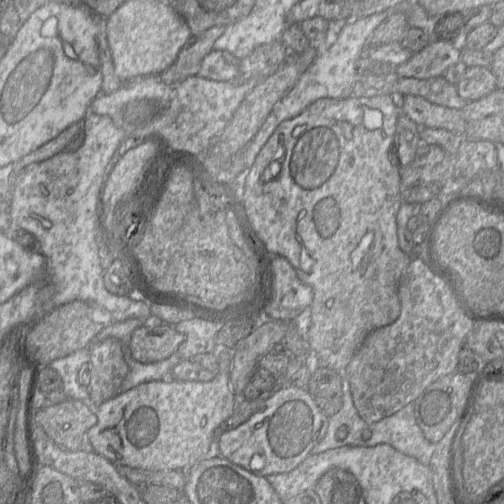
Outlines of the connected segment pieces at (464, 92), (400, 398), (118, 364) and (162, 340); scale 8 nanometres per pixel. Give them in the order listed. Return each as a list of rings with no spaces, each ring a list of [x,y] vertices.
[[[467,67],[456,84],[459,96],[467,102],[478,100],[497,88],[496,77],[488,67]]]
[[[411,259],[398,283],[401,312],[395,322],[371,332],[345,368],[353,403],[366,423],[391,416],[414,400],[431,383],[457,368],[458,354],[474,323],[463,313],[449,283],[431,267],[429,260]]]
[[[107,338],[94,343],[88,371],[88,391],[95,405],[121,394],[120,387],[129,373],[121,342],[115,338]]]
[[[151,318],[134,330],[128,347],[134,360],[153,363],[176,353],[184,340],[185,336],[177,332],[174,326]]]

